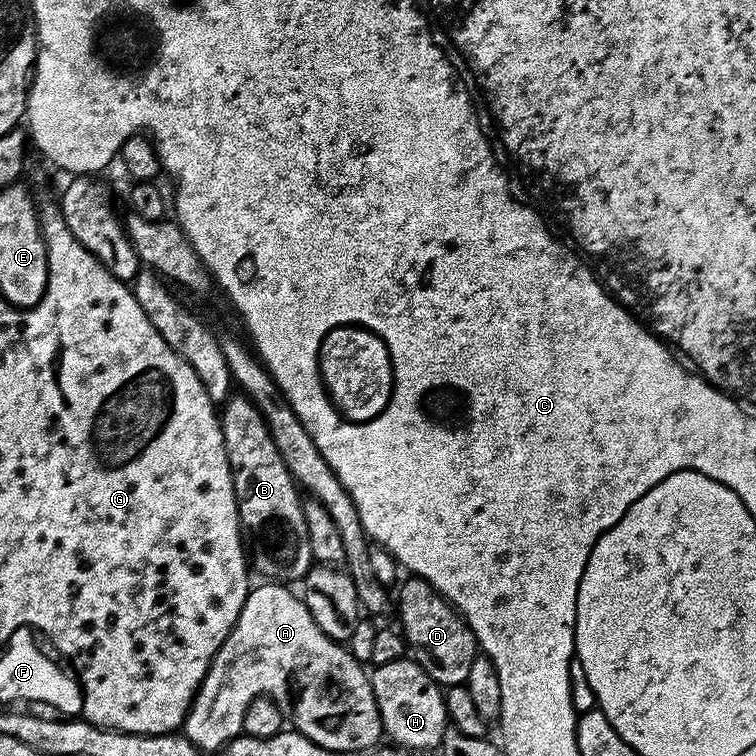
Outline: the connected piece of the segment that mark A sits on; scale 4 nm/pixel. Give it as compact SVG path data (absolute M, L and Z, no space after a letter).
M280 582L260 583L264 584L257 588L255 585L249 591L242 606L242 614L238 614L238 622L230 630L226 642L222 642L218 654L214 654L184 720L183 736L195 748L199 748L201 753L219 753L234 737L243 733L246 706L250 706L254 698L267 696L281 710L292 708L295 731L303 732L306 738L333 754L375 749L384 736L384 727L380 721L369 673L366 670L364 672L365 665L355 660L343 643L337 642L316 625L303 599L288 589L291 587Z

